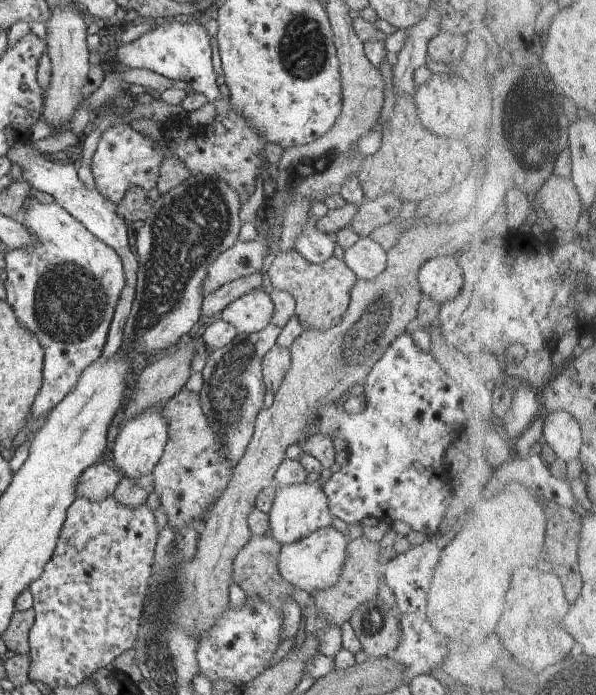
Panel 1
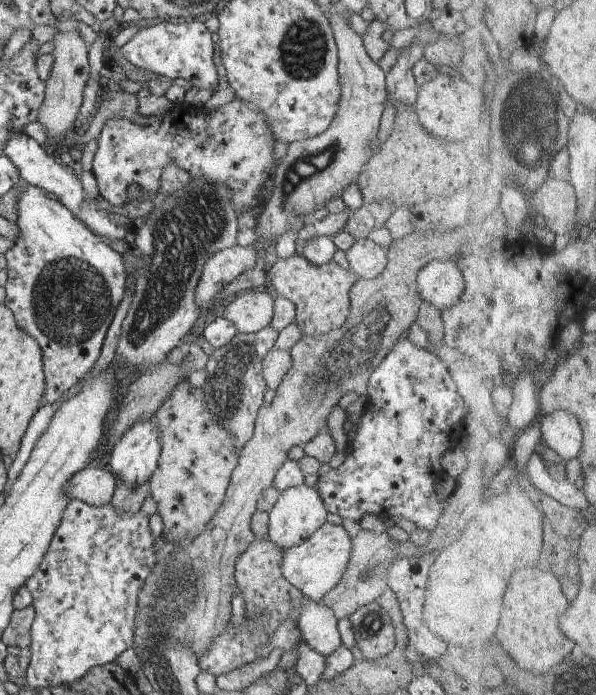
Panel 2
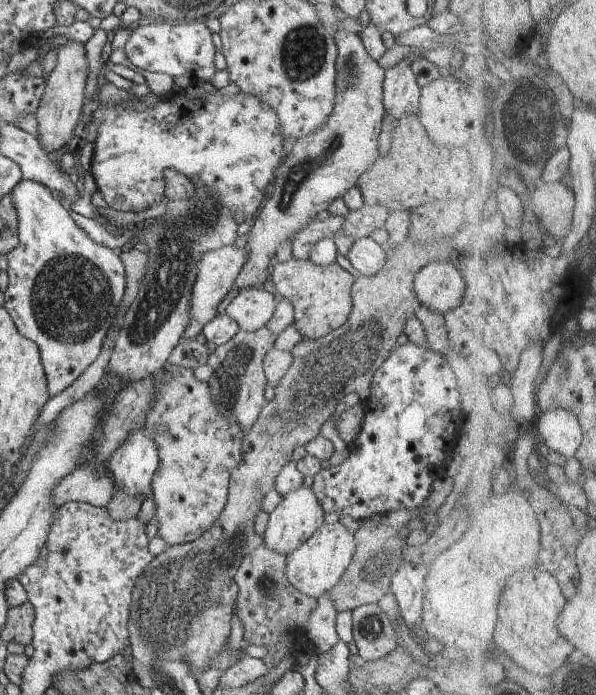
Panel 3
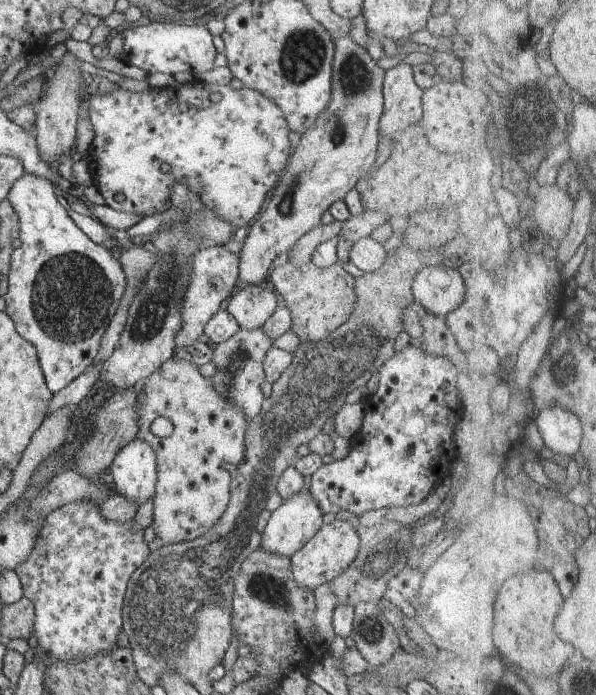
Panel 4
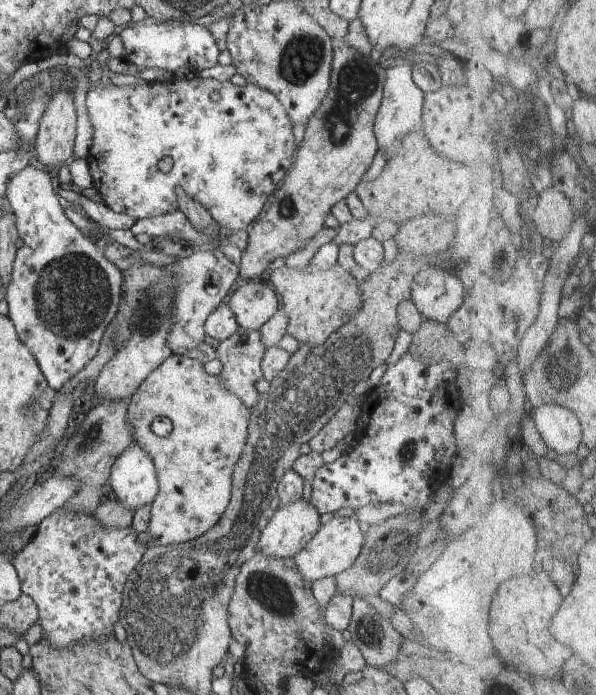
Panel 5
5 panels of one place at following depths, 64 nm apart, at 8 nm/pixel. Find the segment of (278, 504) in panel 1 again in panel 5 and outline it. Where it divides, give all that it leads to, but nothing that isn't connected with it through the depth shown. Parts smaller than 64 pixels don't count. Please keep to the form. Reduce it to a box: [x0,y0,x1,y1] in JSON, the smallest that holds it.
[256,498,321,559]

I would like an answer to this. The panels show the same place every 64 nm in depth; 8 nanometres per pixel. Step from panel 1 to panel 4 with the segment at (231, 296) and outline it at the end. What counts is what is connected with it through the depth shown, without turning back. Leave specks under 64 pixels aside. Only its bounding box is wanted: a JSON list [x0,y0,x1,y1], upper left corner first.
[239,34,385,284]

